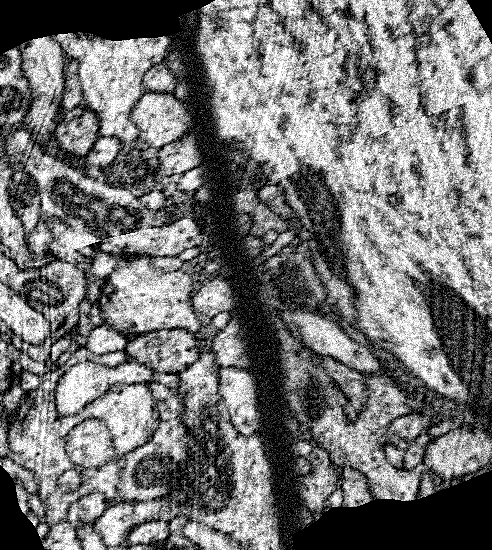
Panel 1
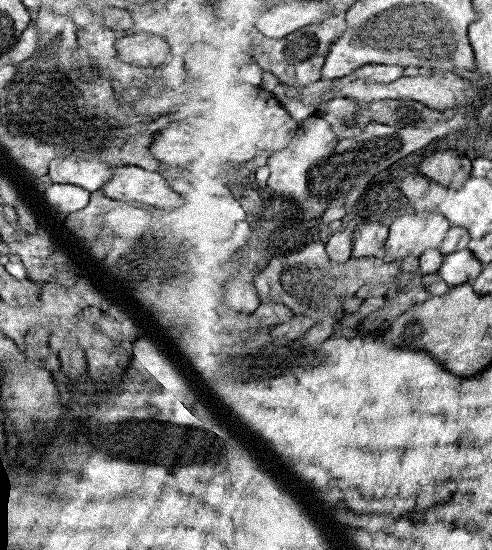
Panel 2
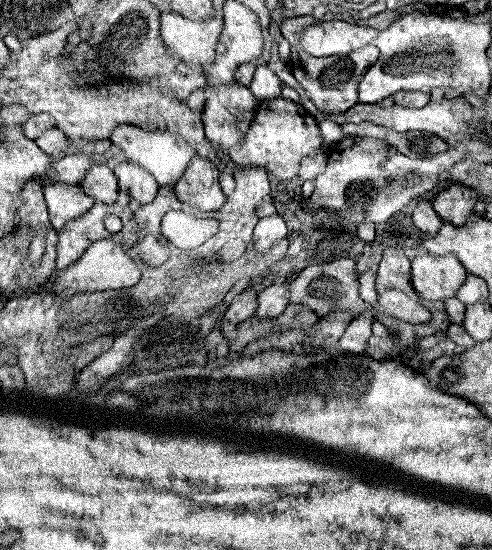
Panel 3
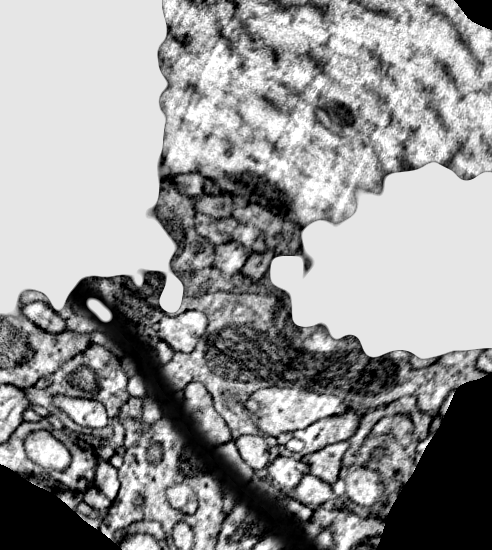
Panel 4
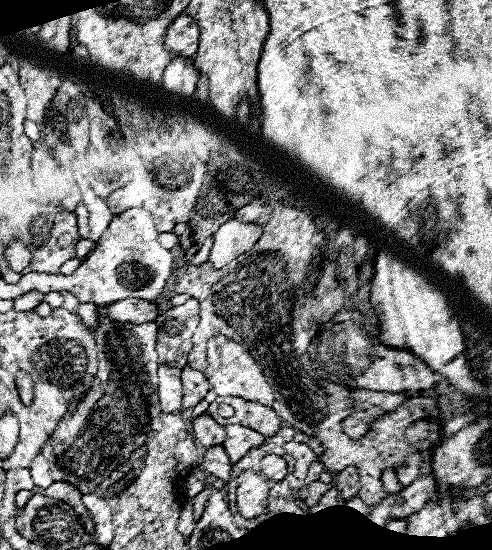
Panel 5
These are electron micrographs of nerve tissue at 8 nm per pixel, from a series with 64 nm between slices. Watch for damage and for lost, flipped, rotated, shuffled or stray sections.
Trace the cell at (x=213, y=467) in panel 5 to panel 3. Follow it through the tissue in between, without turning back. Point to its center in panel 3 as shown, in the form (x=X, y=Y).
(x=71, y=171)

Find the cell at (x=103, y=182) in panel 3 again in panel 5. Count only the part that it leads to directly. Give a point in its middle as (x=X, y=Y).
(x=210, y=432)

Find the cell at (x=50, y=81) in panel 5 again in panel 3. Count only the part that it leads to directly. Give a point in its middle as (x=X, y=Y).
(x=447, y=118)

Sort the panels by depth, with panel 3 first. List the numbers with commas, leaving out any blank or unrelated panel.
3, 1, 2, 4, 5

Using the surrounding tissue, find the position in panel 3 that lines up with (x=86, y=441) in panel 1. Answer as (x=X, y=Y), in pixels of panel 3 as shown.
(x=191, y=0)

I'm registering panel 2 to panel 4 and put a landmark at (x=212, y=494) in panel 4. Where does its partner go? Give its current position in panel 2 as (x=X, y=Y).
(x=107, y=65)

